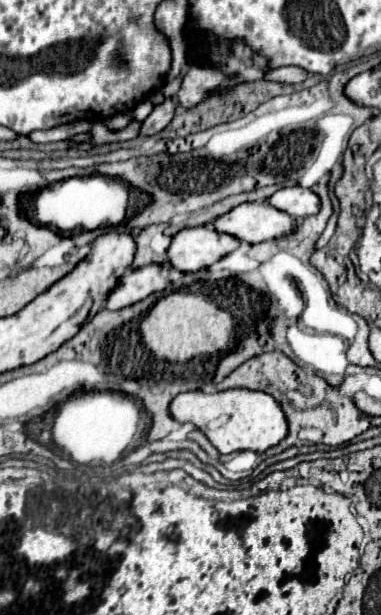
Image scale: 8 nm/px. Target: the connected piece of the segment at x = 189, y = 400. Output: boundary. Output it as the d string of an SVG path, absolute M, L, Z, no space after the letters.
M228 389L212 395L206 395L202 391L180 393L172 401L170 413L180 423L186 421L194 423L220 453L236 453L236 451L262 453L288 437L288 419L280 403L272 395L262 391Z

